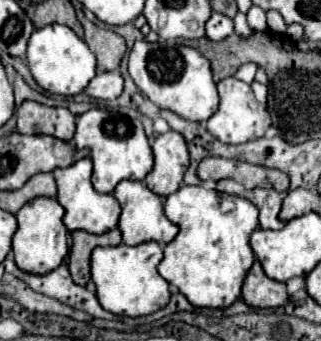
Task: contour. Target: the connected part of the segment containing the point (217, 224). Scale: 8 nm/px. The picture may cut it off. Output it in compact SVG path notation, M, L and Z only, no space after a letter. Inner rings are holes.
M183 184L177 192L169 194L163 204L165 216L179 226L179 234L165 244L163 260L159 262L159 274L173 284L193 306L197 308L227 308L231 306L239 294L245 280L245 274L249 272L255 256L249 246L249 236L255 228L259 228L257 208L239 196L221 194L217 190L209 190L203 186L187 186Z

